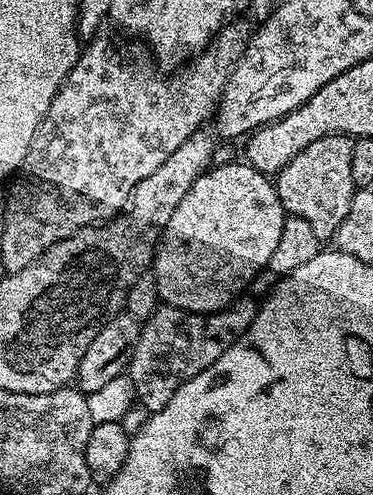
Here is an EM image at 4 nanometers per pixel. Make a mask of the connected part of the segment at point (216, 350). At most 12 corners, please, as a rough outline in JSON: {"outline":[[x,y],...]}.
{"outline":[[239,297],[213,314],[159,305],[128,373],[136,402],[164,408],[256,320]]}

